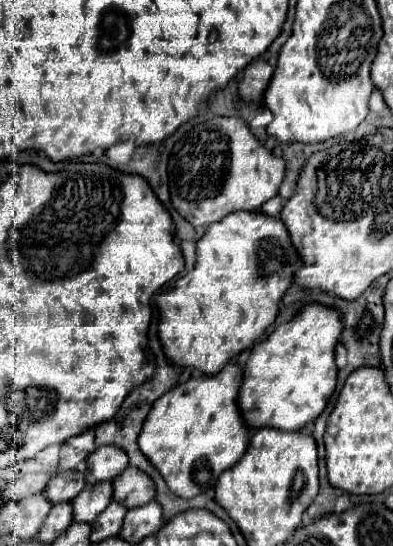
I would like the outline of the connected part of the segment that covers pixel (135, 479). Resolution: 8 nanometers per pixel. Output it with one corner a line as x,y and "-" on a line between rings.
127,467
121,475
113,479
113,495
115,501
125,507
139,507
149,503
155,497
155,483
143,475
143,471
135,471
135,467

